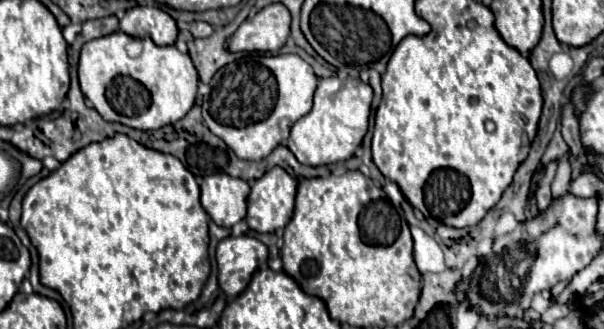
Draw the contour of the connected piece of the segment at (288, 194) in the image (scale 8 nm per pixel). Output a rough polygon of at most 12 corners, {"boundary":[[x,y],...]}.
{"boundary":[[272,167],[248,195],[246,223],[258,233],[286,227],[296,179]]}

